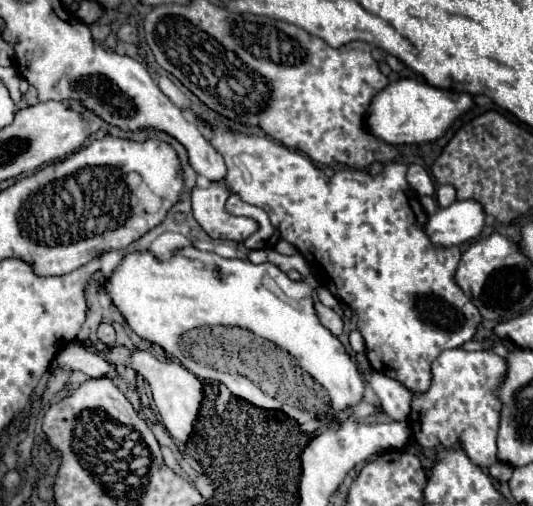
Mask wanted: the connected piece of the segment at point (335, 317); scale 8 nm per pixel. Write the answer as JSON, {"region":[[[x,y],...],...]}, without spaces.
{"region":[[[316,302],[316,312],[318,312],[318,316],[320,316],[320,322],[322,322],[334,336],[340,336],[340,334],[342,334],[342,330],[344,330],[344,320],[342,320],[342,316],[340,316],[338,312],[326,308],[326,306],[320,304],[320,302]]]}

